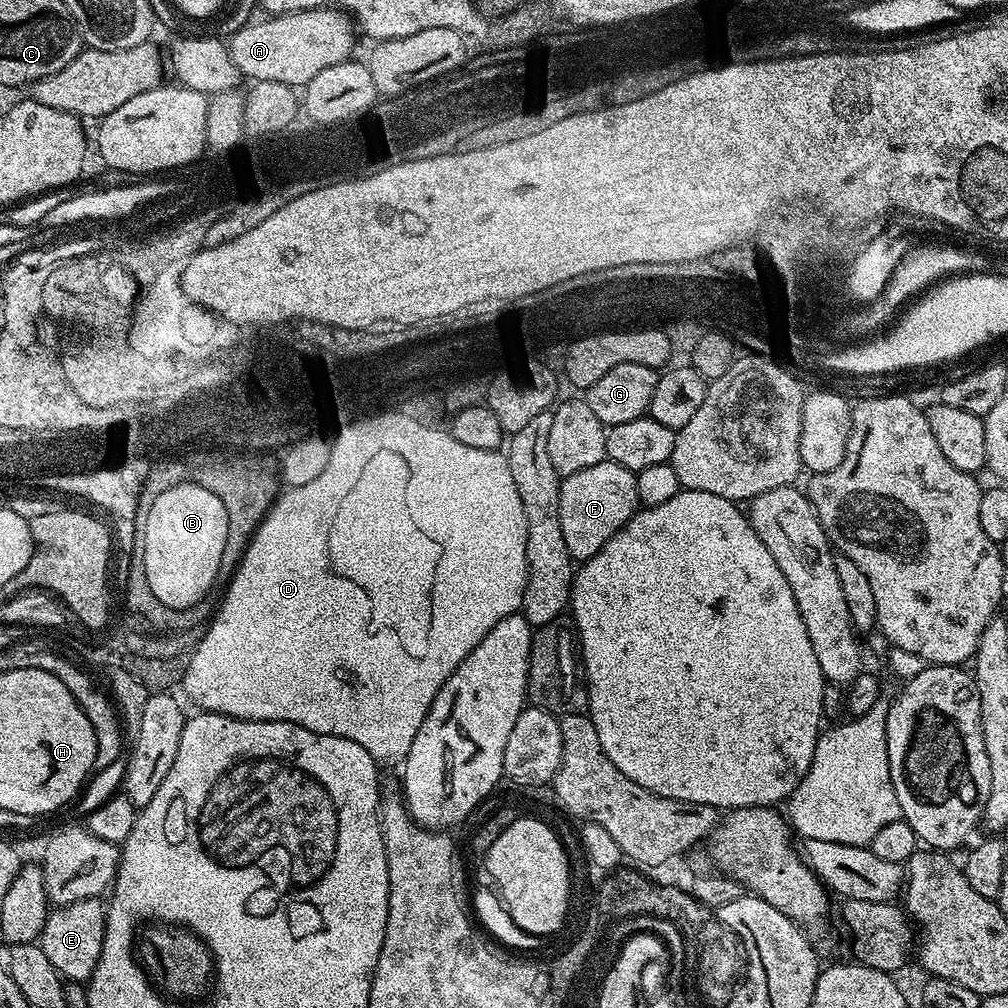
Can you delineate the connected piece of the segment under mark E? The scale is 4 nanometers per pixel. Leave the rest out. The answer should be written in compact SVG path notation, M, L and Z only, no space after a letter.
M98 896L82 898L82 902L62 904L49 911L38 943L46 958L50 958L50 966L54 966L54 970L58 970L65 981L91 980L94 966L98 966L98 958L102 954L102 938L107 917L105 901Z

